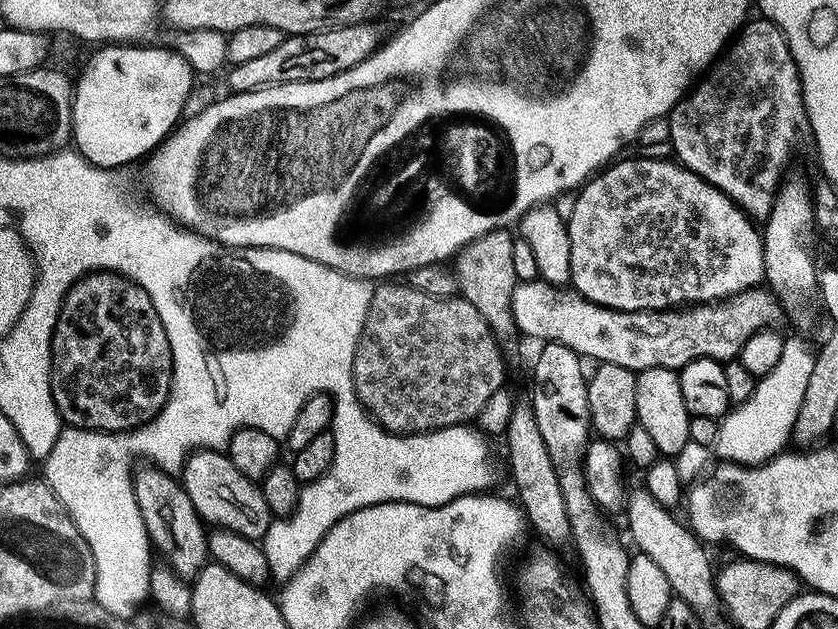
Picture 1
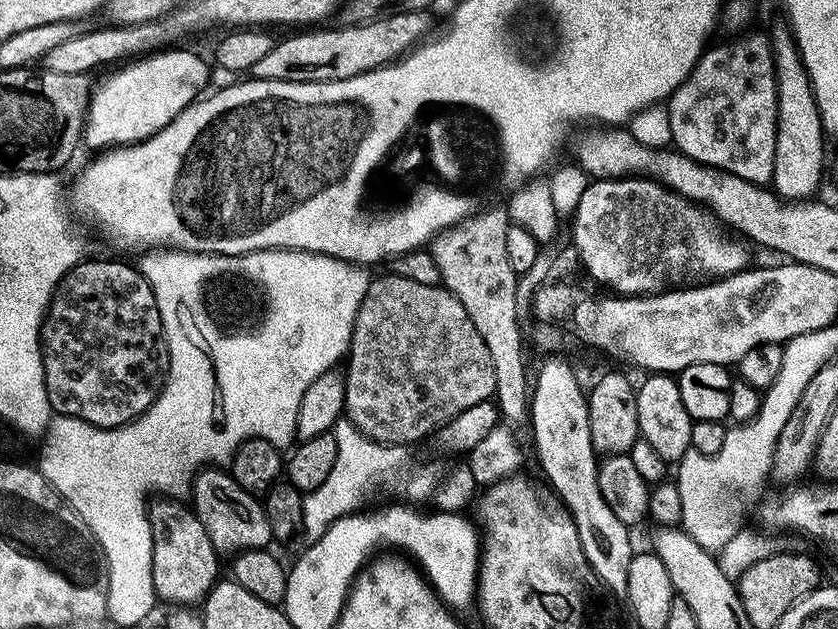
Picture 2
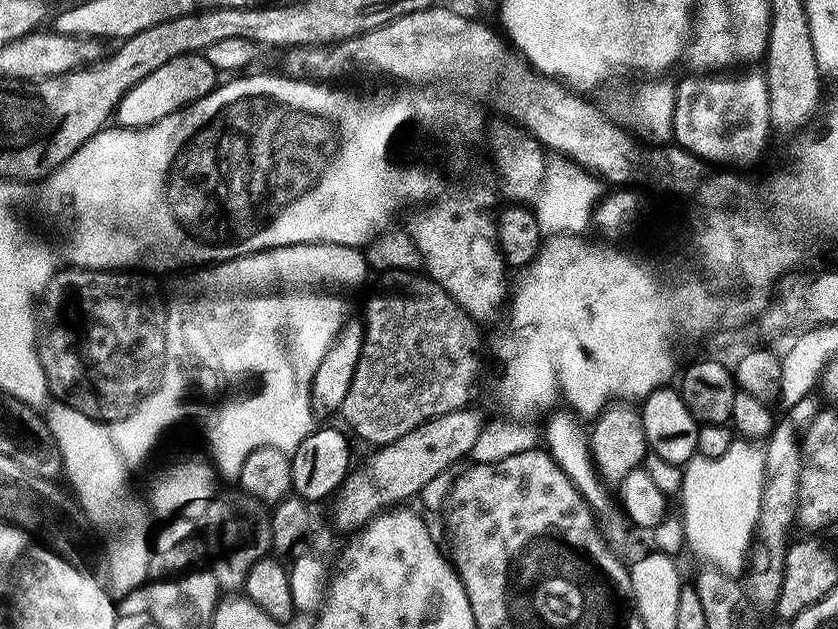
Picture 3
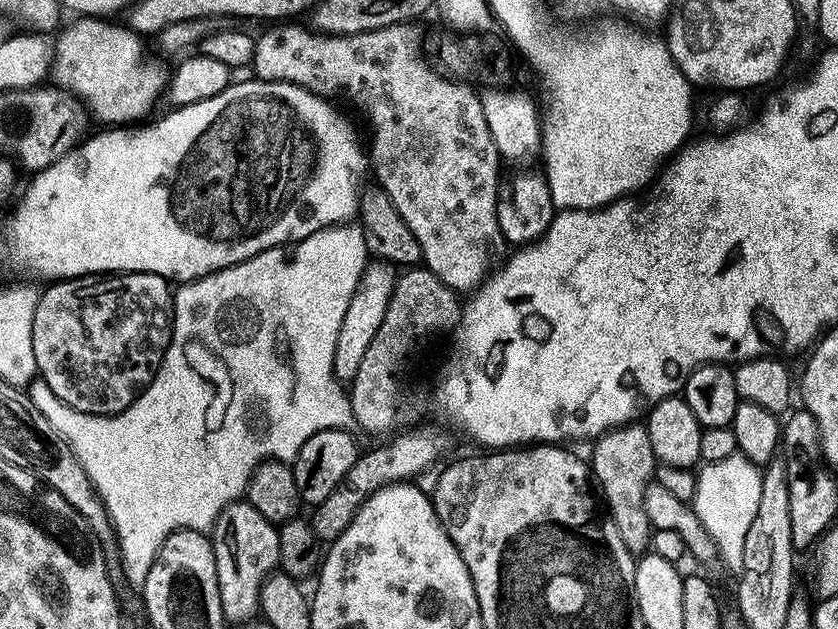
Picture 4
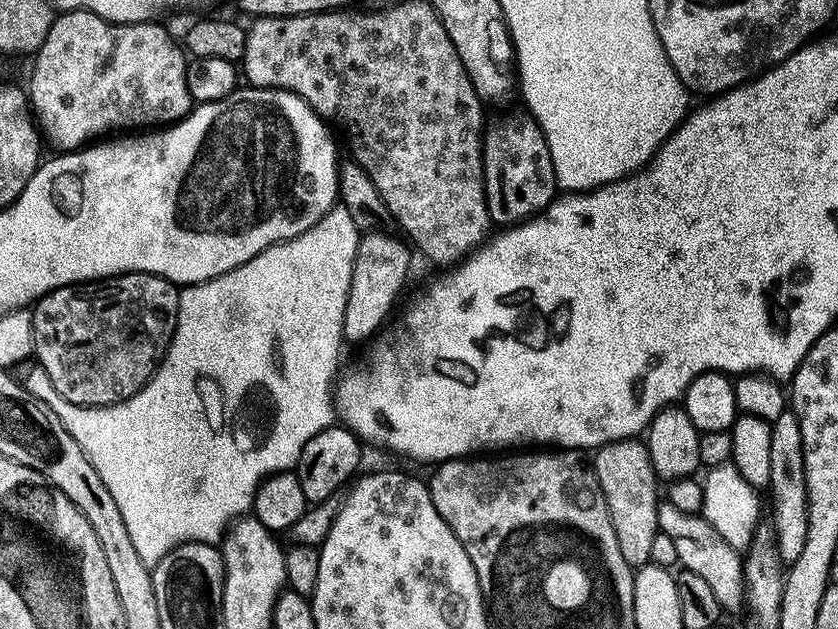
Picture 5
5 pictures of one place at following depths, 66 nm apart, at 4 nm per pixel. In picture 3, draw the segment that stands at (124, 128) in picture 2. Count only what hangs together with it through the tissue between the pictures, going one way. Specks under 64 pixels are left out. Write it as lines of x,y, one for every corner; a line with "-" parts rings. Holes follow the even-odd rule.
202,54
179,56
166,66
158,66
152,74
142,78
125,96
114,110
114,120
121,128
147,128
149,124
157,124
162,118
179,112
181,108
201,100
216,91
218,73
214,66

